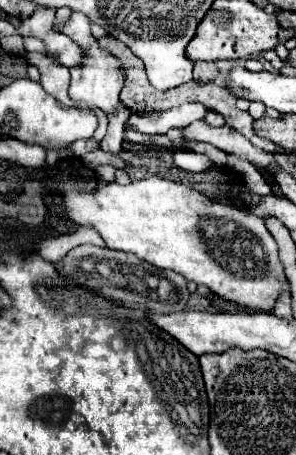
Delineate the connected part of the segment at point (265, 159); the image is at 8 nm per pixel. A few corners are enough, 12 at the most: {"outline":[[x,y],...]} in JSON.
{"outline":[[191,124],[185,140],[213,144],[251,162],[265,174],[279,166],[271,152],[255,148],[229,126]]}

